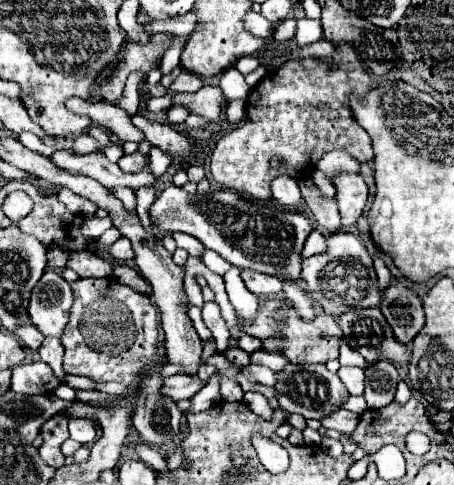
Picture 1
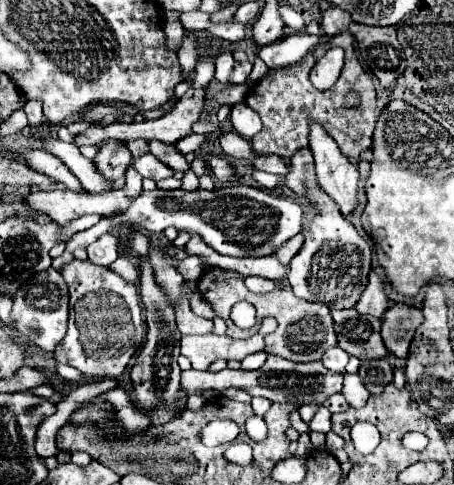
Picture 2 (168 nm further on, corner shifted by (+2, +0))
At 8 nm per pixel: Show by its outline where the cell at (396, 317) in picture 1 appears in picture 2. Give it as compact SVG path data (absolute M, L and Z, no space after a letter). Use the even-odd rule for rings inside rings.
M392 305L382 319L382 341L396 357L406 357L414 331L422 325L422 311L408 305Z

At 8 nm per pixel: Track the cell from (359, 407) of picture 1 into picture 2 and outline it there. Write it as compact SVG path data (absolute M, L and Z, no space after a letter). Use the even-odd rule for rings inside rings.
M338 393L338 395L330 395L330 399L326 399L324 407L330 409L332 413L340 413L340 411L346 411L346 409L348 409L348 403L346 403L346 399Z

